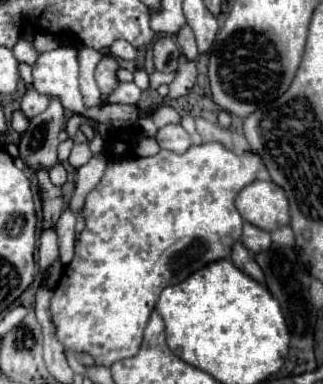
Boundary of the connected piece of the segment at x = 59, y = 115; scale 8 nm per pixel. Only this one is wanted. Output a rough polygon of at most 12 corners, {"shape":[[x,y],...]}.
{"shape":[[57,97],[29,121],[19,153],[31,169],[57,163],[65,109]]}

